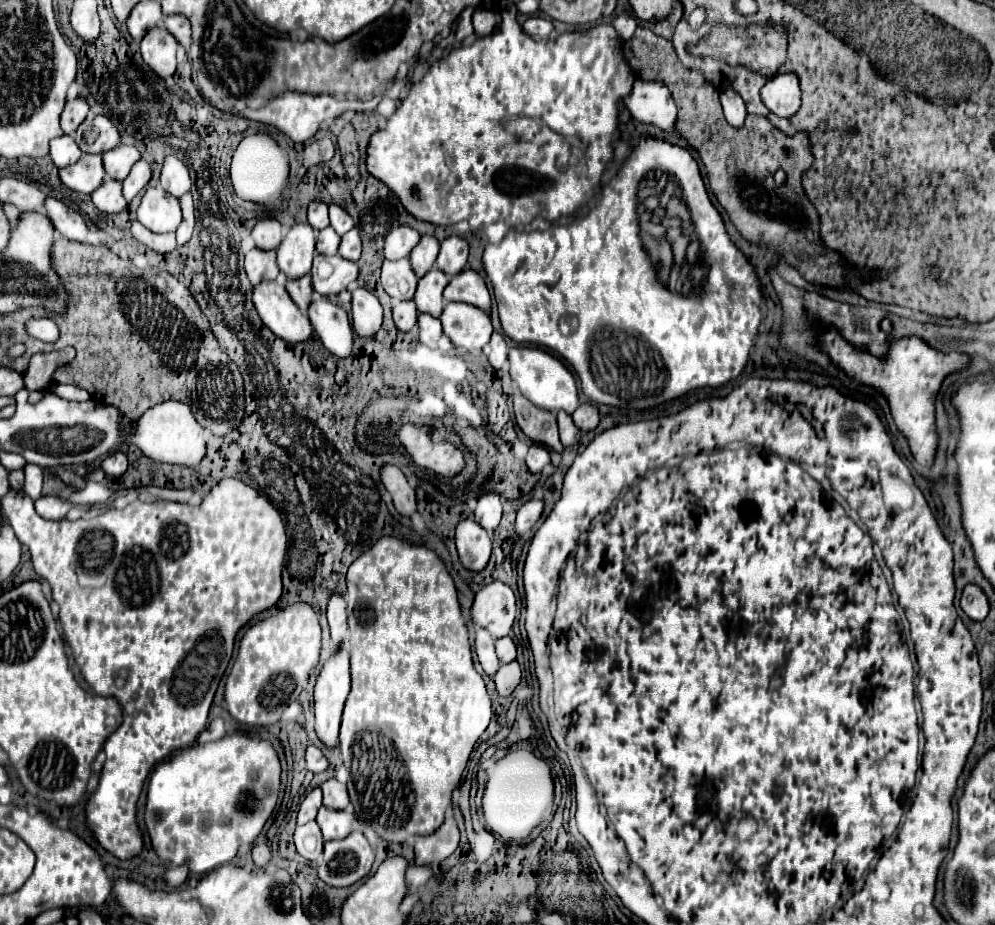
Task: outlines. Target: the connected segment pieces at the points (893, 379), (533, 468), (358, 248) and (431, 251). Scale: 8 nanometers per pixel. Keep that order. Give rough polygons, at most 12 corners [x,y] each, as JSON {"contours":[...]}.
{"contours":[[[832,328],[822,352],[852,380],[888,398],[920,464],[936,450],[934,400],[968,366],[916,336],[886,358],[852,348]],[[532,444],[526,456],[532,474],[550,464],[550,452],[540,444]],[[358,230],[342,236],[338,254],[346,260],[358,262],[362,242]],[[422,236],[410,256],[412,268],[422,278],[434,266],[440,244]]]}

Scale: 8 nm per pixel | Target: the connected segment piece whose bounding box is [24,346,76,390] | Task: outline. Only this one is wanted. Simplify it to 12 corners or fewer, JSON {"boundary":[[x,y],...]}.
{"boundary":[[72,346],[38,352],[24,374],[28,390],[48,386],[54,370],[74,360]]}

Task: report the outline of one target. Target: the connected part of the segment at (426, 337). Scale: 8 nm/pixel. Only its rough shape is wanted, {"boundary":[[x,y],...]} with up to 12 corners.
{"boundary":[[418,316],[420,342],[436,348],[442,336],[438,318]]}

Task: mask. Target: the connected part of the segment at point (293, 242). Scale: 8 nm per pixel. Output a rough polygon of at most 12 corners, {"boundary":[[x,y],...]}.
{"boundary":[[290,228],[278,246],[278,268],[302,278],[312,268],[314,230]]}

